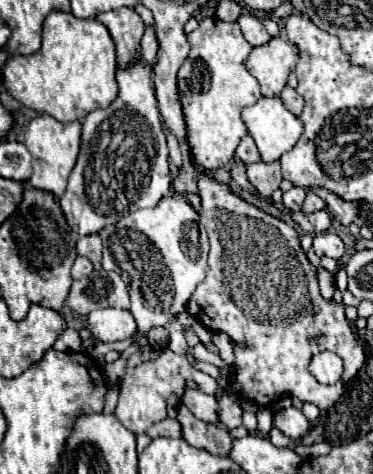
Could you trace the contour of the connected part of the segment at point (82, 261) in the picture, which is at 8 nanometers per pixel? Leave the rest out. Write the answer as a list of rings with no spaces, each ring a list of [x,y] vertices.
[[[79,256],[77,260],[75,260],[75,264],[73,264],[73,278],[75,280],[79,280],[79,278],[87,278],[89,274],[93,272],[93,264],[87,260],[87,258],[83,258],[83,256]]]

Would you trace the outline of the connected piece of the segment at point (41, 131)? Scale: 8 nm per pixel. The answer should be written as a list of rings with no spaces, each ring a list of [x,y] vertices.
[[[41,114],[33,118],[25,132],[25,146],[33,156],[33,174],[29,178],[29,184],[37,190],[51,192],[59,200],[65,194],[67,178],[79,154],[79,144],[81,144],[81,122],[63,124],[49,114]]]

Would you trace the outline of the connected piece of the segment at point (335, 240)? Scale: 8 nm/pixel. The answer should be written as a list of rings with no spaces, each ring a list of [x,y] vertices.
[[[323,232],[323,234],[317,234],[313,238],[313,250],[319,258],[323,256],[329,256],[333,260],[339,260],[343,256],[343,242],[339,236],[335,234],[329,234],[329,232]]]

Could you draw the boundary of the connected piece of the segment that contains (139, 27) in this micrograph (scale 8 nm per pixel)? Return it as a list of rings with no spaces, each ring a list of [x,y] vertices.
[[[121,8],[115,12],[99,14],[97,20],[109,30],[115,46],[119,64],[129,64],[139,54],[139,40],[143,36],[143,22],[133,8]]]

